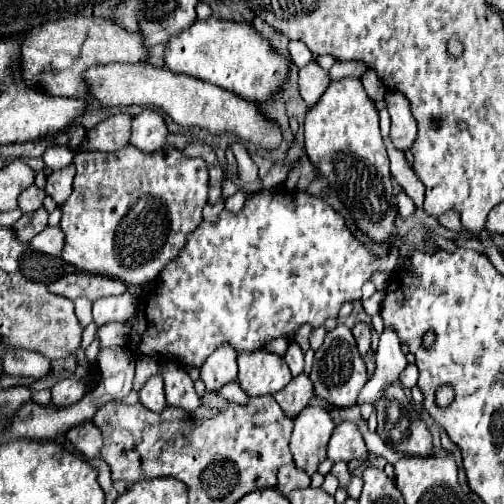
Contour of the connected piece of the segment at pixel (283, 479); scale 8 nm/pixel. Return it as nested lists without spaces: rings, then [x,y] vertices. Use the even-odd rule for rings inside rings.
[[[287,464],[279,468],[277,474],[277,490],[281,494],[291,494],[297,488],[307,488],[311,484],[309,474],[303,474],[301,470],[295,470],[295,464]]]

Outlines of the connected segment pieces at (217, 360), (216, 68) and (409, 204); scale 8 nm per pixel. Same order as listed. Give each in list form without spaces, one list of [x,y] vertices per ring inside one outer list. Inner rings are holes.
[[[223,342],[217,346],[211,358],[207,358],[201,366],[201,380],[207,386],[207,392],[215,392],[223,384],[237,378],[237,352],[231,344]]]
[[[207,20],[195,22],[177,38],[167,42],[165,64],[175,74],[187,74],[203,82],[221,86],[251,102],[269,102],[283,94],[289,84],[289,60],[263,38],[253,26],[235,20]]]
[[[401,192],[401,194],[397,196],[397,206],[399,206],[399,214],[401,214],[403,218],[409,218],[409,216],[415,212],[415,204],[413,204],[413,200],[411,200],[405,192]]]

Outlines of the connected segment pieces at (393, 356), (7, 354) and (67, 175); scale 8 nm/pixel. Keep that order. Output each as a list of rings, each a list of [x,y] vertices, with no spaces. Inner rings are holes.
[[[383,328],[381,338],[379,338],[379,348],[377,348],[377,368],[375,368],[375,374],[363,386],[357,402],[359,404],[361,402],[373,404],[379,398],[379,394],[389,384],[399,380],[399,376],[403,374],[405,366],[407,366],[407,360],[405,360],[405,354],[401,352],[399,336],[391,328]]]
[[[3,346],[1,354],[3,362],[3,372],[11,376],[29,376],[29,378],[43,378],[49,374],[51,366],[49,360],[43,358],[39,352],[29,352],[29,350],[17,350],[13,346]]]
[[[71,162],[69,166],[61,168],[61,170],[55,170],[47,176],[47,188],[45,192],[61,206],[69,196],[71,196],[71,190],[73,190],[73,176],[75,176],[75,164]]]

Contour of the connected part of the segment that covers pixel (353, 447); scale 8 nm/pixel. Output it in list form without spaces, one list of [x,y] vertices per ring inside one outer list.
[[[341,422],[339,426],[335,426],[327,444],[327,460],[349,462],[353,458],[363,458],[365,454],[365,440],[353,422]]]

